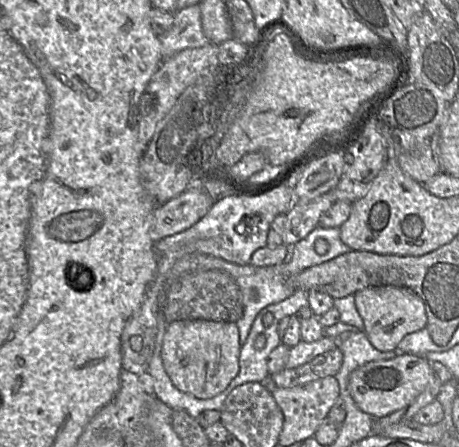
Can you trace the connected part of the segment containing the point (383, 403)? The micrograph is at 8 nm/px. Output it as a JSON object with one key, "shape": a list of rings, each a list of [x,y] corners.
{"shape":[[[405,353],[389,360],[372,361],[355,369],[349,377],[349,393],[359,409],[379,419],[408,406],[434,376],[432,363],[425,356]]]}

